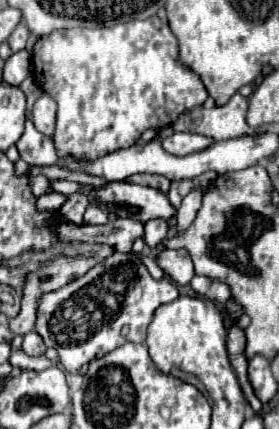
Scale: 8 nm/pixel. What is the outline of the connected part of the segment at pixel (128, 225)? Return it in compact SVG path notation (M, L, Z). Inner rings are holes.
M116 218L114 222L108 222L104 226L76 226L72 222L62 222L58 226L58 236L66 242L82 240L90 244L108 244L116 252L132 252L132 242L144 236L144 224L124 218Z

